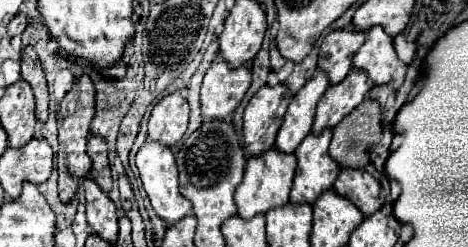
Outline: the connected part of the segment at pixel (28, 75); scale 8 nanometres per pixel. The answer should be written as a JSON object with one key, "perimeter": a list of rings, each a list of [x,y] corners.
{"perimeter":[[[35,60],[31,66],[21,66],[21,76],[27,80],[33,88],[35,102],[37,102],[37,120],[45,122],[47,120],[47,104],[49,104],[49,94],[47,94],[47,80],[45,72],[39,60]]]}

